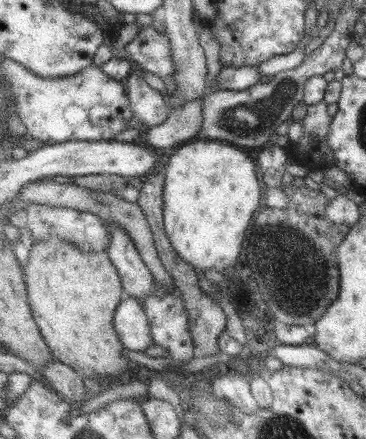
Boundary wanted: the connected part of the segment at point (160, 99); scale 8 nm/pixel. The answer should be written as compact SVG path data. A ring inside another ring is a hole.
M134 70L129 72L128 76L123 80L125 91L132 109L132 114L140 124L146 124L146 126L154 126L161 124L161 122L167 117L169 112L168 101L166 100L166 94L164 92L156 91L152 89L142 77L142 71Z

